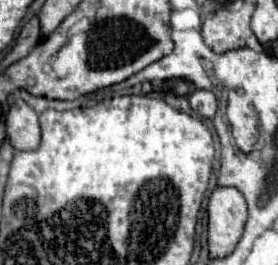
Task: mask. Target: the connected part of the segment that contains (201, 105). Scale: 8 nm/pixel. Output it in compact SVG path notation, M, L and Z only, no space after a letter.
M196 90L196 92L192 92L188 96L188 102L190 102L192 110L198 116L202 116L202 118L212 118L214 112L216 112L216 108L218 108L214 94L208 92L208 90Z

